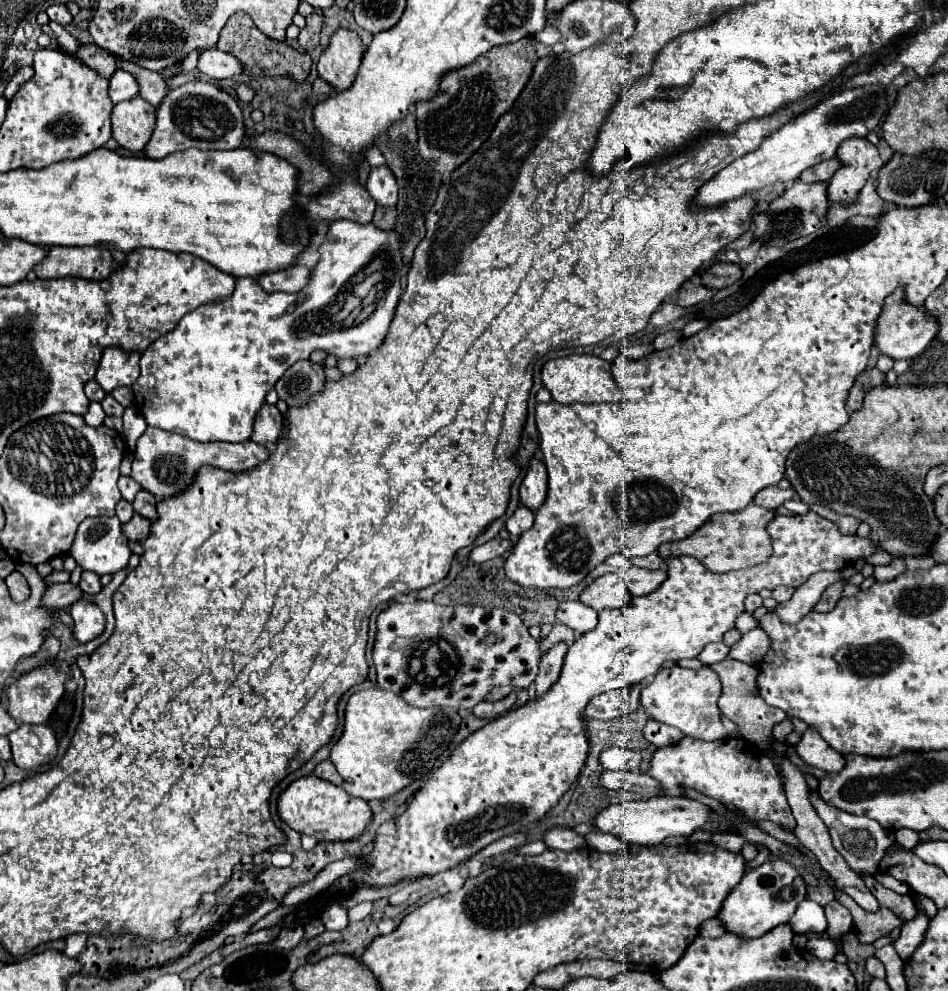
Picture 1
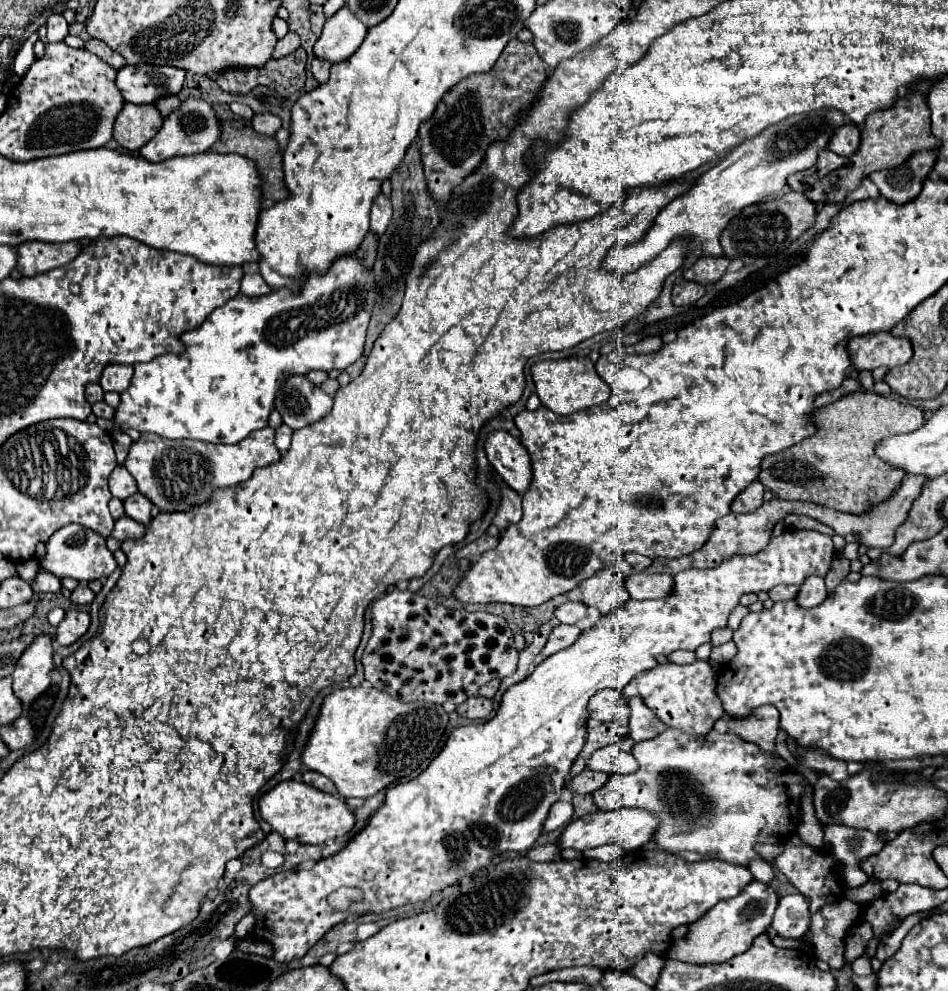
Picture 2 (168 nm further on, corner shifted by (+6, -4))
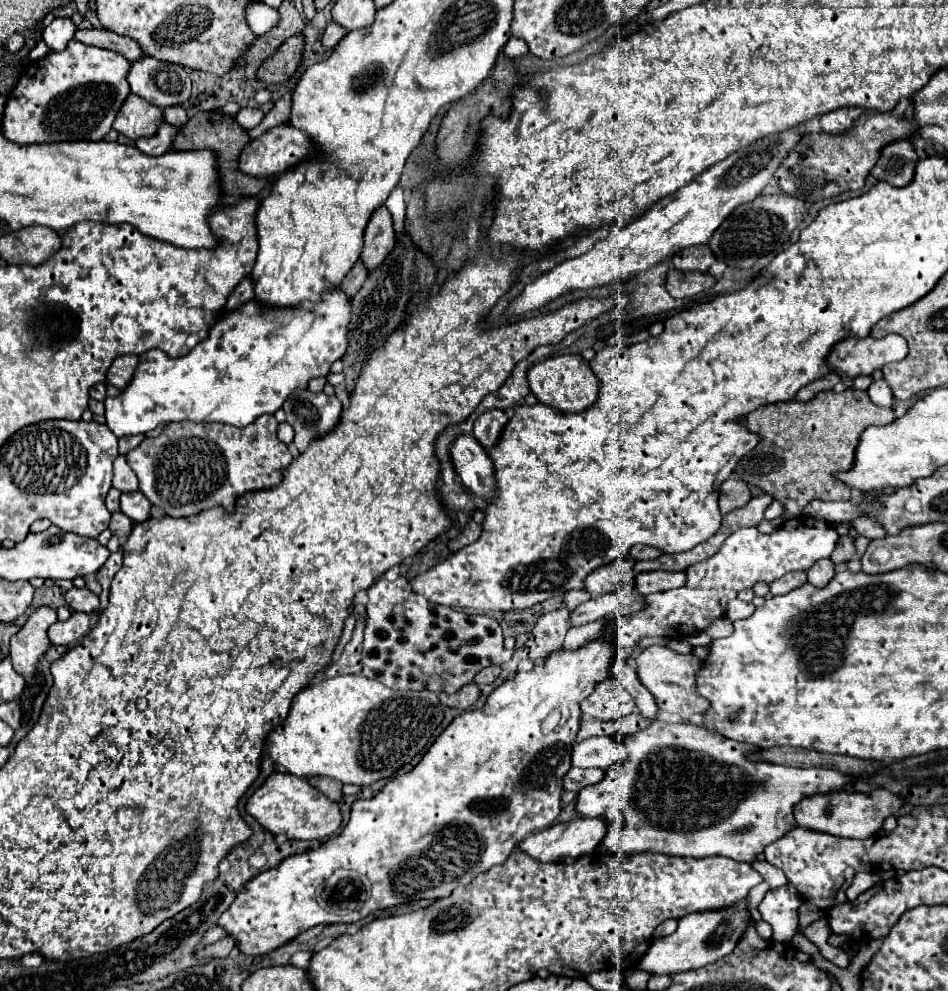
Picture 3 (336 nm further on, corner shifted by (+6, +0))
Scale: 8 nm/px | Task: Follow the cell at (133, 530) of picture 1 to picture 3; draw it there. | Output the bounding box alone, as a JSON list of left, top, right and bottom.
[109,511,133,539]

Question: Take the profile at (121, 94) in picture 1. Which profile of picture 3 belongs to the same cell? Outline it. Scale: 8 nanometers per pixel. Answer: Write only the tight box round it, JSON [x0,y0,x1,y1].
[127,57,191,109]

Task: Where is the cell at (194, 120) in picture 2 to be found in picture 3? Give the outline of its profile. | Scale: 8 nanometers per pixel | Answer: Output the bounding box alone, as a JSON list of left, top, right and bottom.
[135,123,181,155]

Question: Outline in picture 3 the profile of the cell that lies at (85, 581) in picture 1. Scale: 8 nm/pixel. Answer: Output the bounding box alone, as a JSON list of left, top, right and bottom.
[65,587,99,613]

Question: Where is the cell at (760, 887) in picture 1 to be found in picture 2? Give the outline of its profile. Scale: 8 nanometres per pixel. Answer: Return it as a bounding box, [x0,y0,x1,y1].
[665,881,779,965]

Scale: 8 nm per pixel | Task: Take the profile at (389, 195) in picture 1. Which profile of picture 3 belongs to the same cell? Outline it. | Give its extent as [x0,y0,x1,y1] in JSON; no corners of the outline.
[361,205,395,269]

